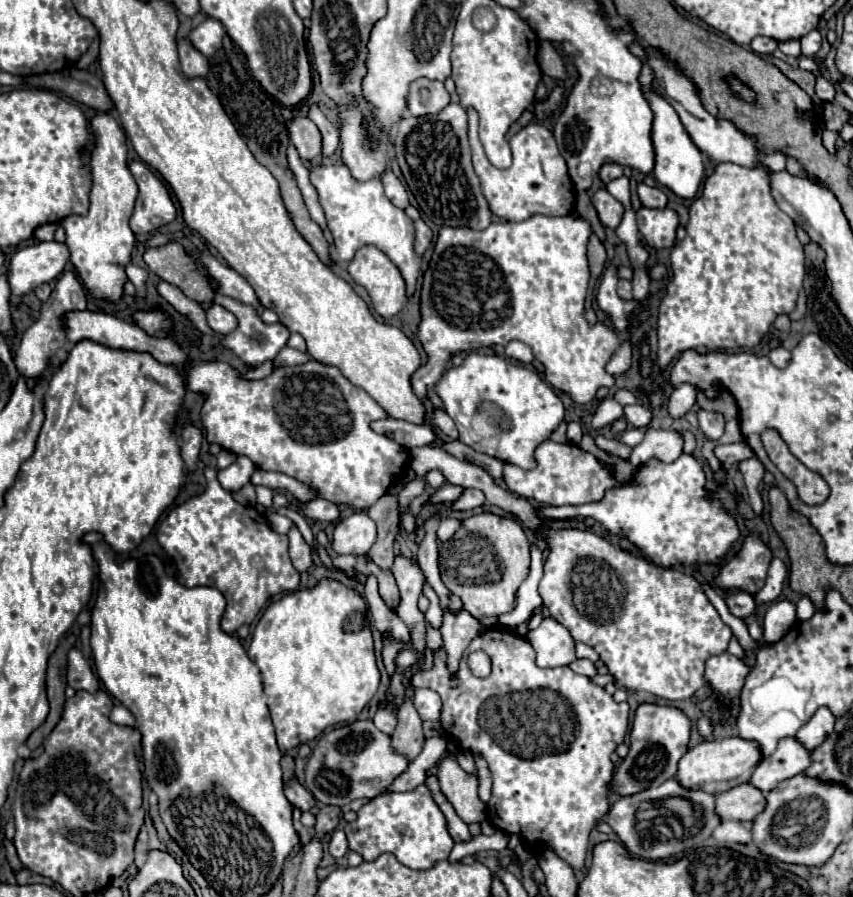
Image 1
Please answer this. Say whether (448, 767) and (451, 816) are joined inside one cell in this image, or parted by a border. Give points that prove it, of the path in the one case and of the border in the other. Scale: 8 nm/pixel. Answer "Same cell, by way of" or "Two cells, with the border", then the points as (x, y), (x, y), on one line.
Two cells, with the border (434, 772), (445, 799), (453, 806), (455, 813), (465, 823), (471, 825)

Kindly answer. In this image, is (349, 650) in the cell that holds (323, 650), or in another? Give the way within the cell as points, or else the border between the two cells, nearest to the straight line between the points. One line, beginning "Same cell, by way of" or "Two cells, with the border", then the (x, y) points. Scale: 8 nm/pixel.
Same cell, by way of (333, 646)

